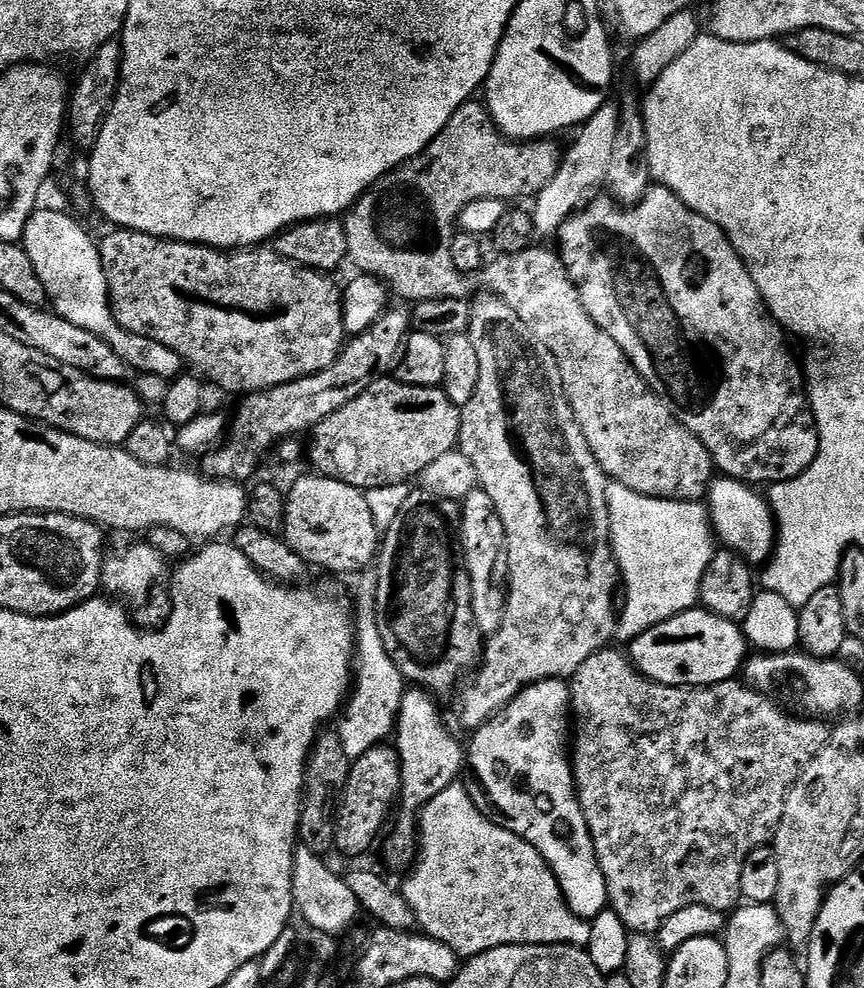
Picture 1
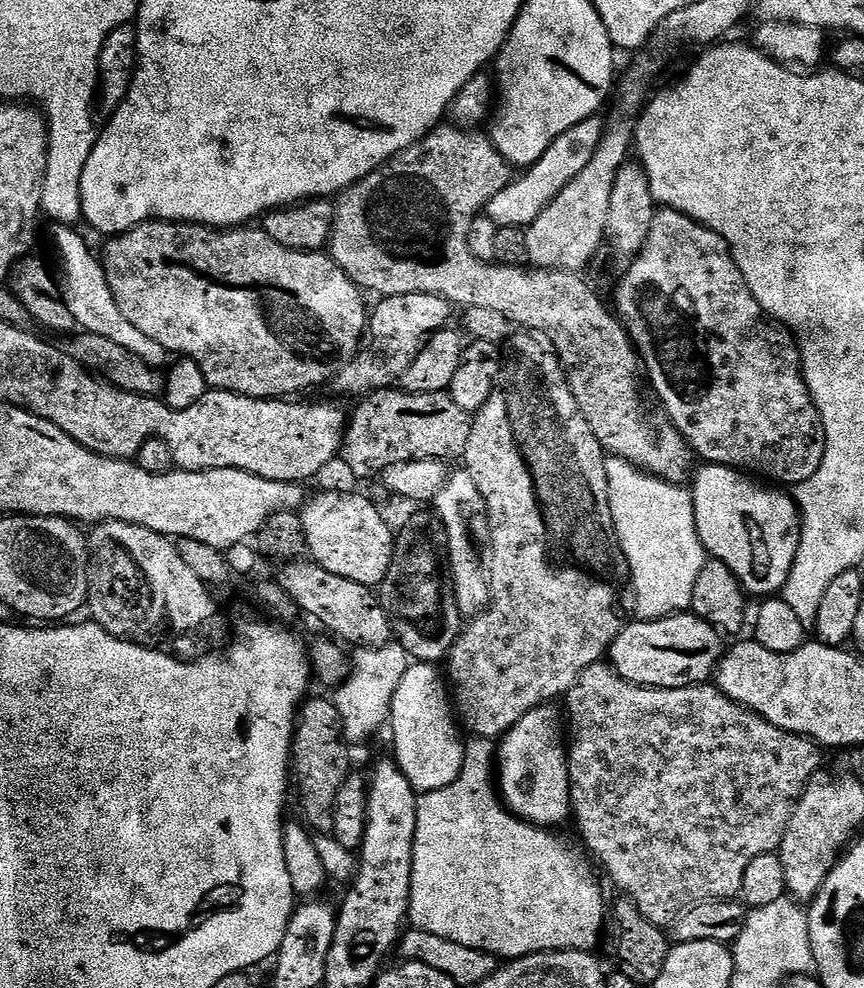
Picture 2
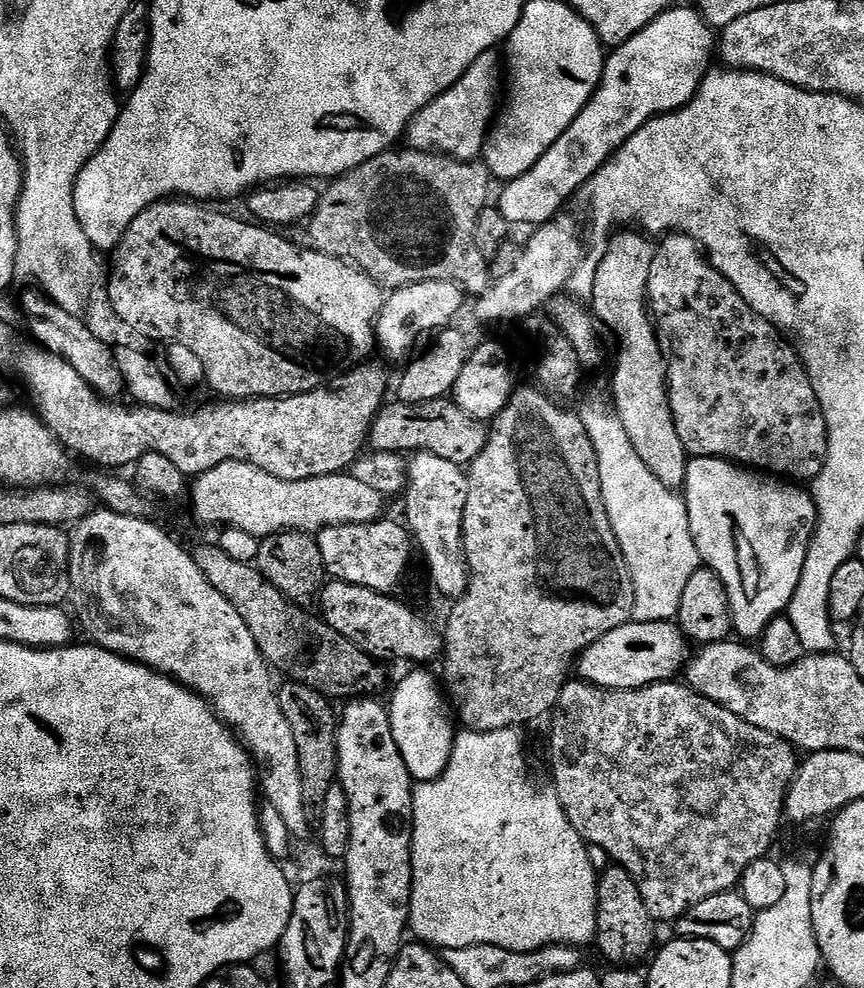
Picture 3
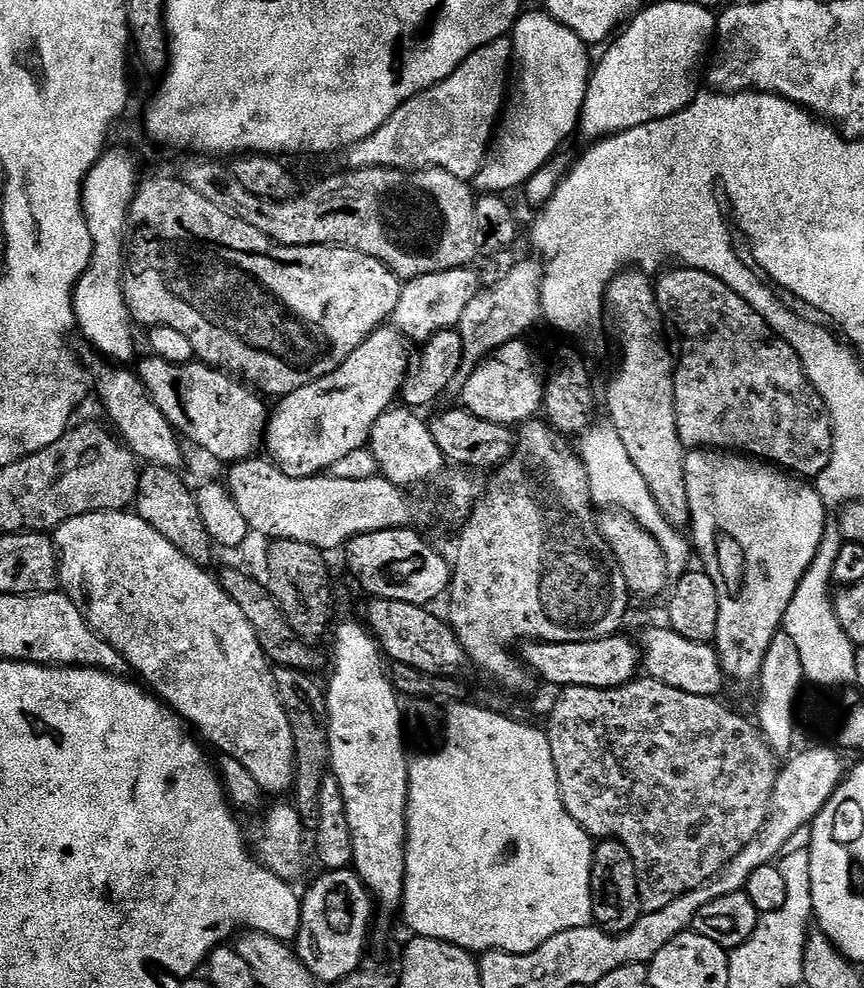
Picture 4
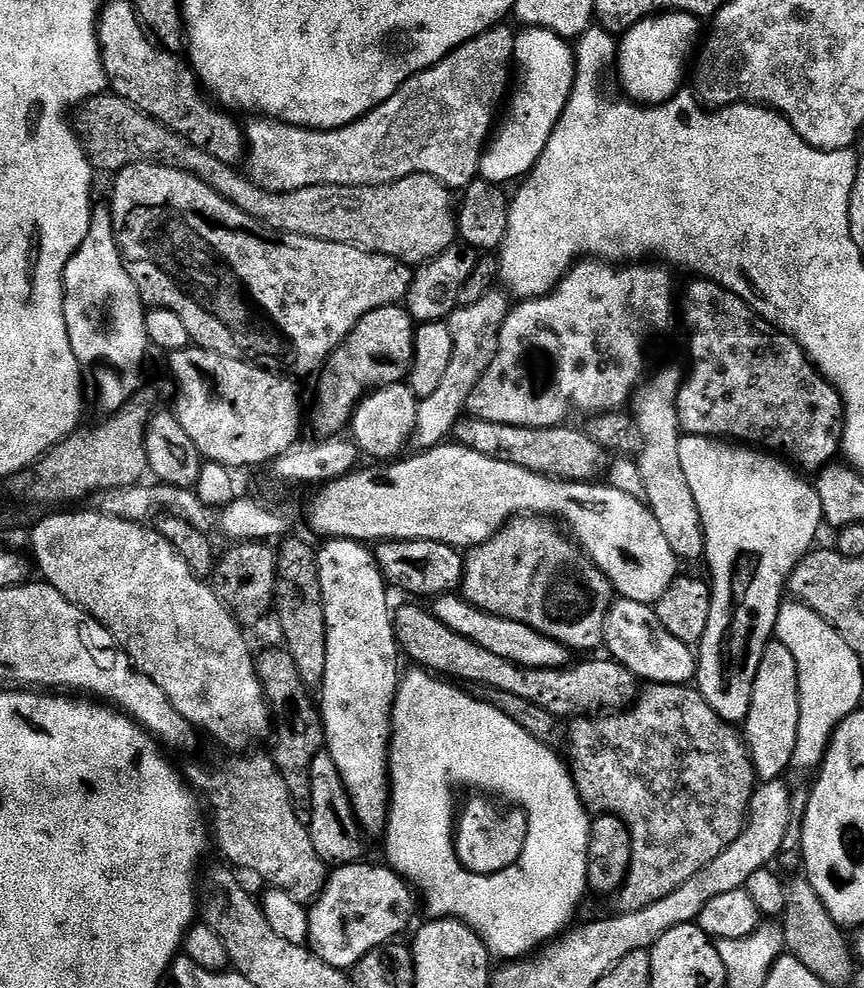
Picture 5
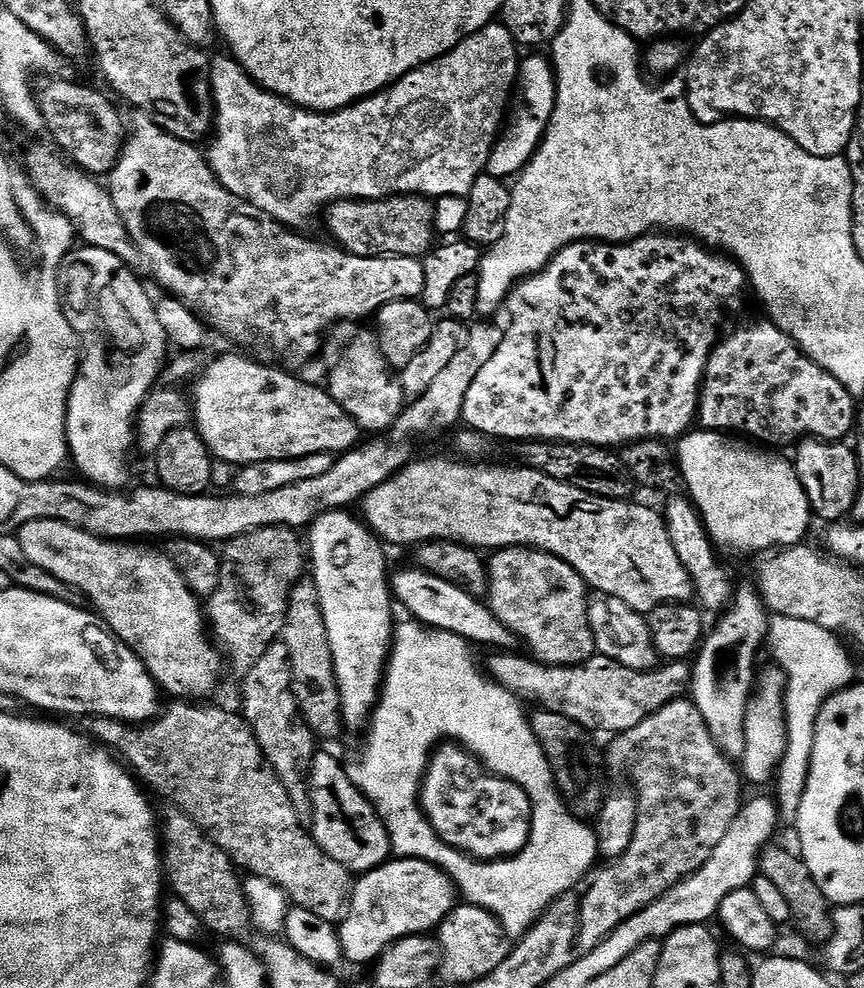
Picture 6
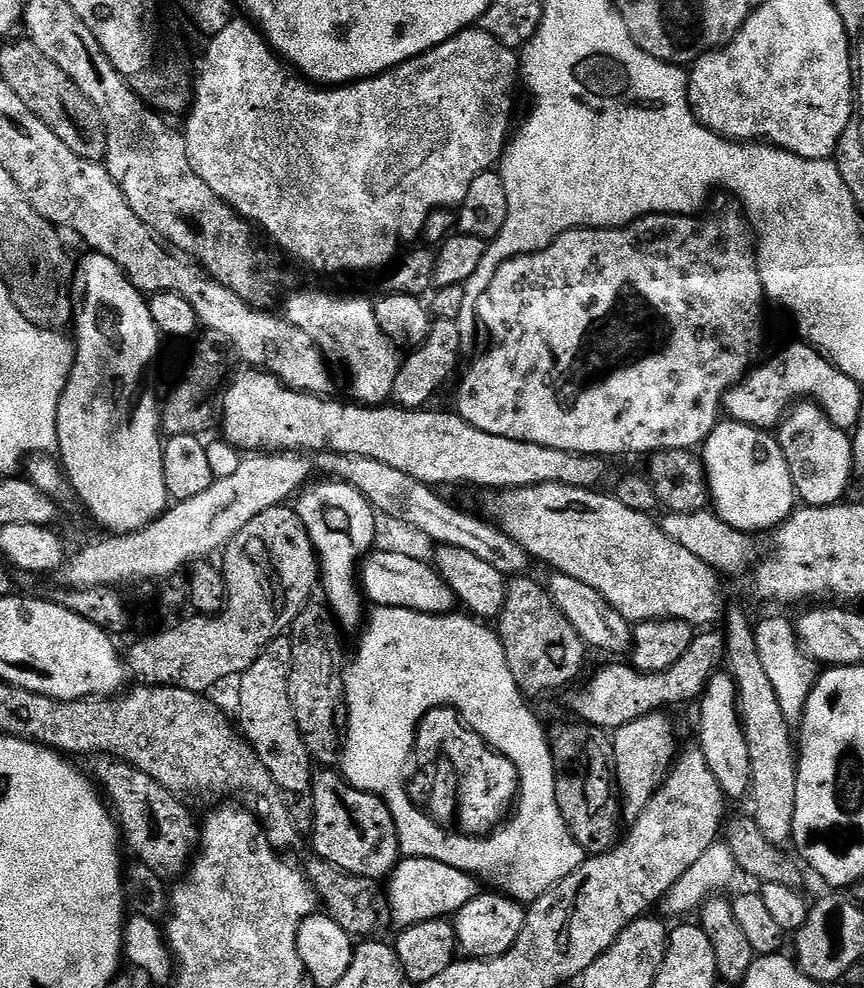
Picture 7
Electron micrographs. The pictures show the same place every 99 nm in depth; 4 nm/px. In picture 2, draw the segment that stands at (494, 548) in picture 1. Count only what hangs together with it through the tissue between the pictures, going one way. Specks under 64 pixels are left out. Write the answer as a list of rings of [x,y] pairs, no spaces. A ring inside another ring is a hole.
[[[458,468],[449,475],[448,482],[444,484],[442,490],[436,495],[434,501],[434,507],[436,512],[440,516],[444,526],[449,530],[448,532],[448,544],[446,540],[446,546],[448,546],[448,568],[453,581],[453,588],[455,590],[456,601],[458,602],[459,612],[463,619],[469,620],[476,616],[482,615],[487,612],[491,607],[491,596],[489,594],[488,581],[483,570],[481,561],[478,562],[478,554],[475,548],[472,546],[472,540],[470,534],[467,531],[467,523],[474,519],[476,516],[480,517],[485,513],[485,499],[482,498],[481,491],[478,490],[478,484],[474,482],[474,478],[471,477],[470,473],[465,468]]]

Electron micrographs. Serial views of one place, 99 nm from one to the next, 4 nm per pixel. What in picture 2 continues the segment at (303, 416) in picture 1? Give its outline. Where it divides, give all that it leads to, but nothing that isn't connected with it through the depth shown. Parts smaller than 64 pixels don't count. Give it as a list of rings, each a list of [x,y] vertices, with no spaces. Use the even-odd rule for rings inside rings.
[[[398,294],[383,297],[379,303],[377,308],[371,309],[368,327],[364,333],[364,339],[360,342],[360,348],[356,351],[356,356],[336,375],[334,387],[344,396],[363,398],[383,388],[397,387],[403,381],[406,370],[410,370],[410,362],[414,362],[414,358],[418,358],[425,340],[432,333],[447,329],[449,327],[448,319],[454,312],[453,305],[449,304],[447,300],[443,300],[438,294]]]

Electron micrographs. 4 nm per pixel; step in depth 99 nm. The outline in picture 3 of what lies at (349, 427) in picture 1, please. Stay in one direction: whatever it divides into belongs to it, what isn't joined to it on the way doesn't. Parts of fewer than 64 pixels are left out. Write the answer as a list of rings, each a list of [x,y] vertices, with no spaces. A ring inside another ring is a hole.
[[[451,398],[421,404],[385,403],[376,415],[370,433],[370,448],[373,452],[432,452],[461,466],[471,466],[474,458],[482,454],[487,441],[488,428],[481,421],[470,418],[470,414],[466,414],[466,410],[462,410]]]

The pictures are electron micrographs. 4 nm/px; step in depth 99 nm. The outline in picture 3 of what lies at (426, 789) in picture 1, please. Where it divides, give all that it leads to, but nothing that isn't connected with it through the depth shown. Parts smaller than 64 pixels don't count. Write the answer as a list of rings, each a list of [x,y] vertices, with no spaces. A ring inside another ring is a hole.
[[[412,670],[394,688],[391,689],[392,704],[388,708],[388,717],[394,730],[394,740],[398,742],[398,750],[402,754],[402,762],[406,762],[406,770],[410,770],[413,781],[436,780],[450,762],[457,733],[457,729],[452,728],[454,716],[442,691],[441,681],[437,677],[435,680],[428,670]]]

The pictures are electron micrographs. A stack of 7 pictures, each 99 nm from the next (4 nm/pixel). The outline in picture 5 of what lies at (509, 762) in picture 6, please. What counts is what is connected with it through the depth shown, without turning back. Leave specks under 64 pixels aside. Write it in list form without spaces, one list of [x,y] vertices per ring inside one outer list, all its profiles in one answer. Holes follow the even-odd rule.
[[[419,666],[413,667],[411,670],[413,672],[405,671],[403,673],[400,689],[396,691],[396,707],[392,710],[392,747],[388,753],[392,803],[388,805],[388,826],[386,829],[386,837],[388,836],[388,838],[384,842],[384,852],[388,855],[388,860],[386,859],[387,867],[394,869],[399,876],[403,876],[412,885],[413,889],[419,893],[422,897],[423,907],[424,904],[428,907],[429,913],[427,915],[429,917],[460,920],[483,938],[484,944],[493,957],[500,959],[501,956],[501,961],[504,962],[519,961],[521,958],[532,954],[532,951],[539,944],[545,943],[544,945],[547,945],[549,942],[555,941],[565,931],[563,928],[575,918],[576,911],[579,910],[580,903],[584,900],[584,892],[587,893],[589,891],[588,847],[590,846],[590,830],[592,829],[590,813],[580,801],[580,795],[576,793],[569,765],[561,757],[560,761],[552,753],[555,751],[549,745],[538,742],[533,736],[526,734],[526,730],[522,730],[522,726],[518,726],[518,722],[513,722],[511,718],[506,718],[506,714],[502,714],[502,710],[490,706],[485,700],[477,700],[475,696],[469,694],[463,687],[457,686],[452,682],[445,682],[441,677]],[[459,784],[469,784],[472,788],[481,788],[479,791],[484,794],[516,792],[517,798],[524,800],[522,809],[525,815],[528,816],[529,836],[526,838],[525,852],[516,864],[492,876],[479,876],[478,874],[467,872],[460,864],[454,839],[454,810],[452,814],[451,792],[451,788],[456,788]]]

